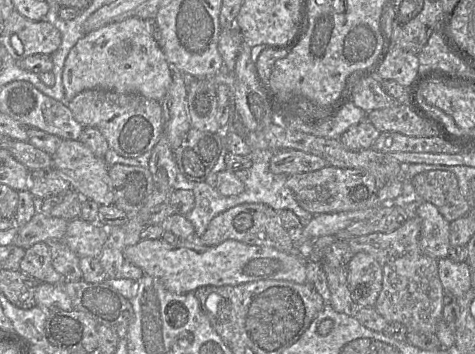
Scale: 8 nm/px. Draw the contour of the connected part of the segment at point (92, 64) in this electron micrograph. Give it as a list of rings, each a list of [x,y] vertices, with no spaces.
[[[137,17],[127,18],[86,33],[72,47],[63,68],[64,103],[68,104],[77,94],[90,89],[138,94],[161,102],[171,85],[172,71],[172,66],[167,61],[163,50],[152,36],[148,22]]]

